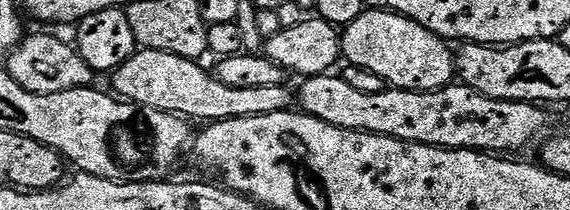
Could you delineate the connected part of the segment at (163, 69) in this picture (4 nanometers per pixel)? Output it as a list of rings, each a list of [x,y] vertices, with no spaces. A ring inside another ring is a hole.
[[[136,50],[129,61],[110,72],[109,79],[118,98],[135,103],[138,107],[157,109],[165,113],[182,115],[188,120],[203,119],[207,123],[220,123],[222,119],[257,117],[265,113],[290,111],[293,107],[293,91],[287,85],[268,85],[262,89],[235,89],[221,81],[218,74],[203,68],[202,62],[186,59],[164,51]]]

